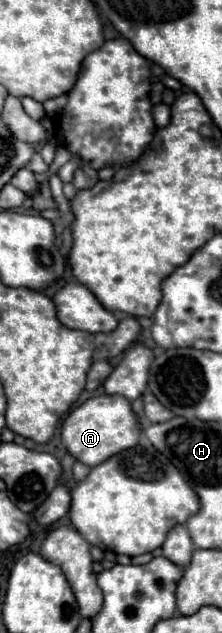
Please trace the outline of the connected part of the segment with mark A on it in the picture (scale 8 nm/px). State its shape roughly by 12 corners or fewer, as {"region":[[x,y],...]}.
{"region":[[120,395],[84,401],[64,419],[62,445],[88,467],[138,443]]}

